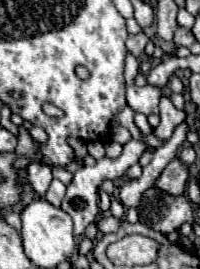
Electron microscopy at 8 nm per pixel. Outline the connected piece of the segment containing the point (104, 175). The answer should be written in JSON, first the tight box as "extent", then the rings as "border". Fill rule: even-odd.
{"extent":[61,140,147,236],"border":[[[129,140],[125,146],[123,146],[123,154],[117,158],[117,160],[109,160],[109,158],[101,158],[95,166],[83,166],[79,168],[75,174],[73,174],[73,180],[71,184],[67,186],[67,194],[61,202],[61,208],[73,218],[73,228],[75,228],[75,236],[81,236],[85,232],[85,228],[95,222],[97,214],[99,214],[99,186],[103,180],[115,180],[119,176],[125,174],[125,170],[133,164],[139,162],[139,156],[147,150],[147,146],[143,142],[135,142],[135,140]]]}

